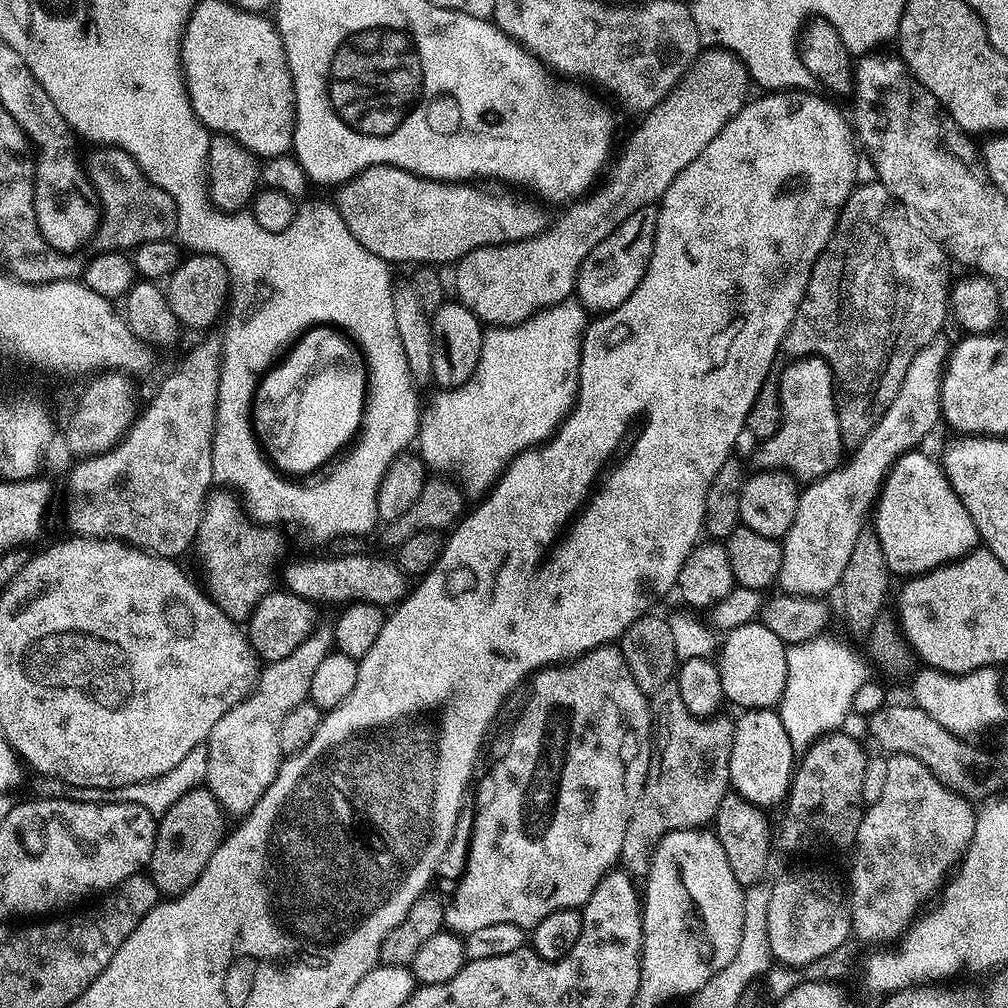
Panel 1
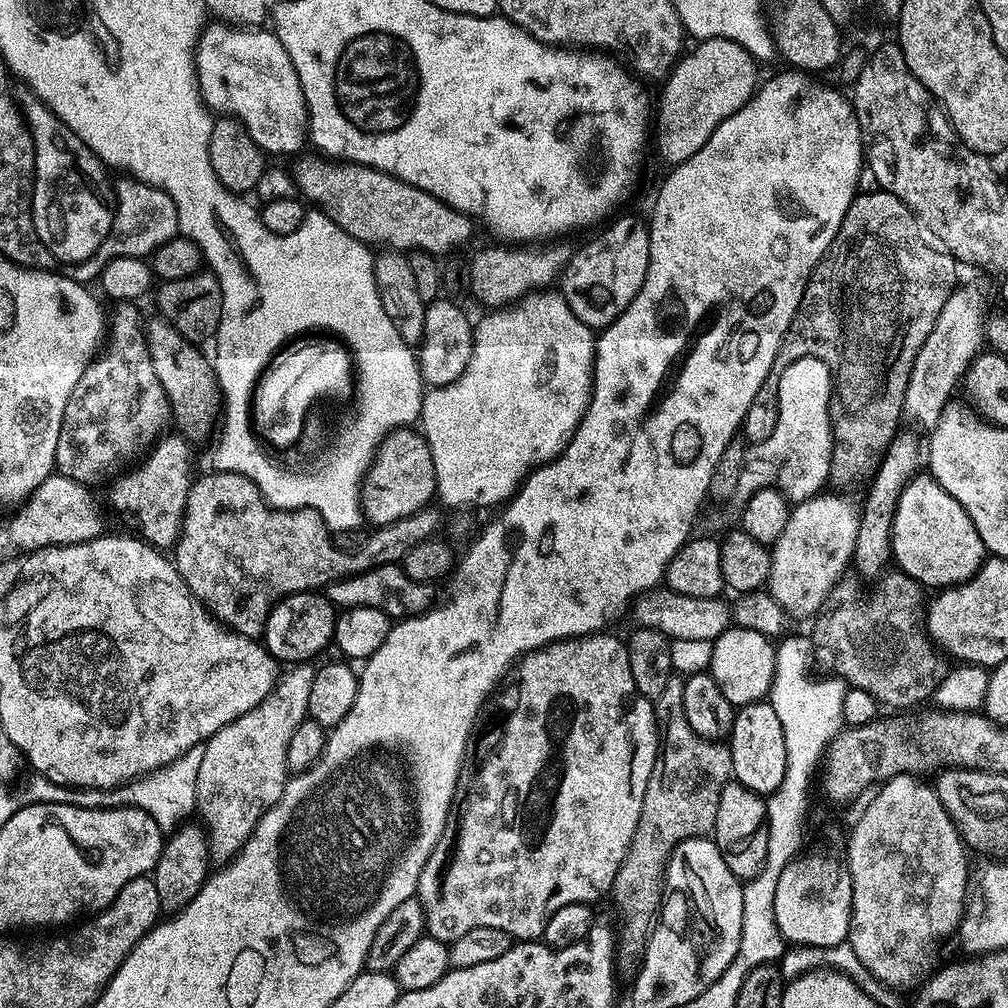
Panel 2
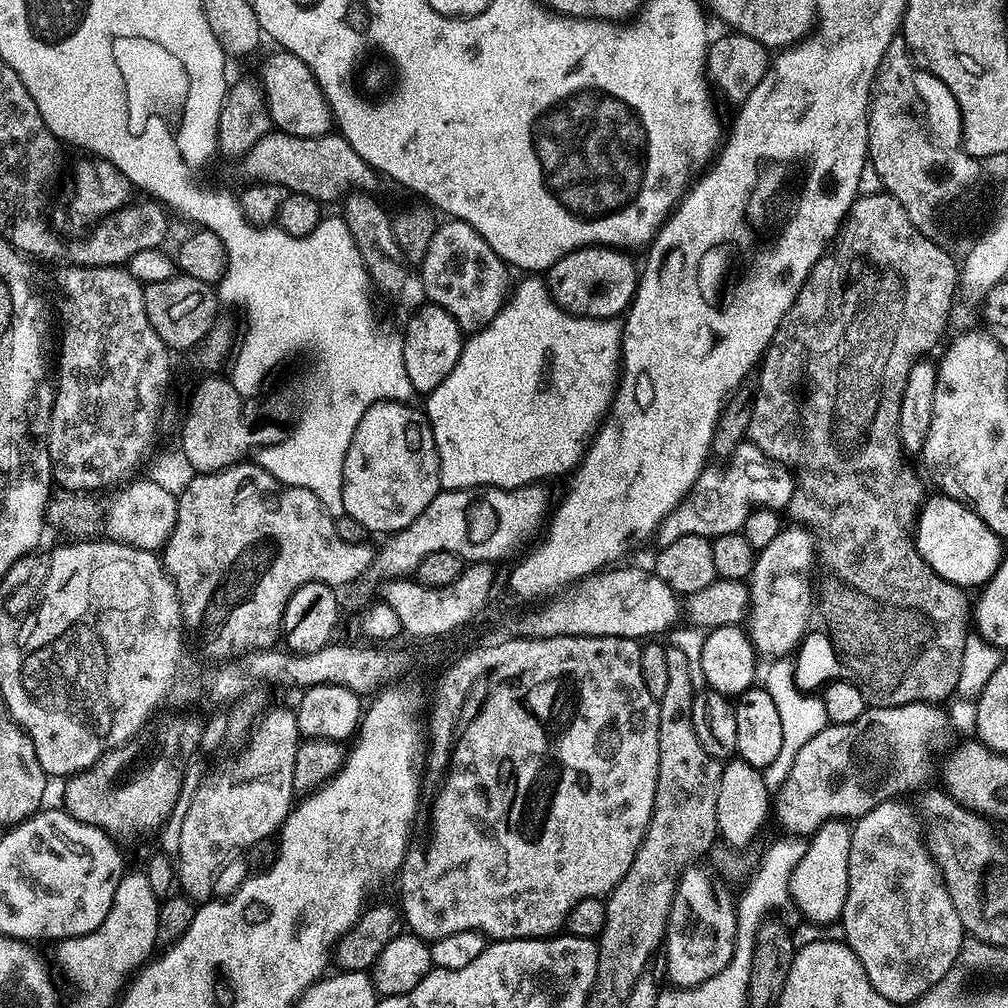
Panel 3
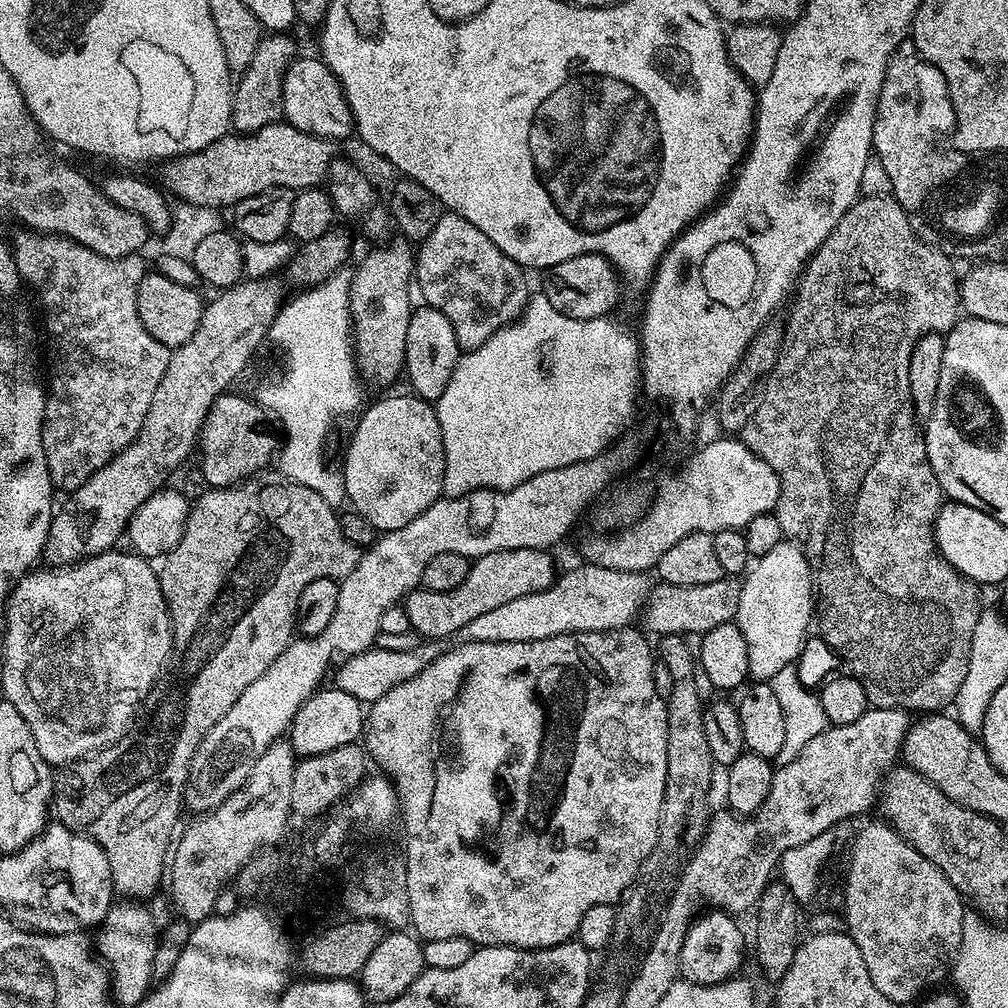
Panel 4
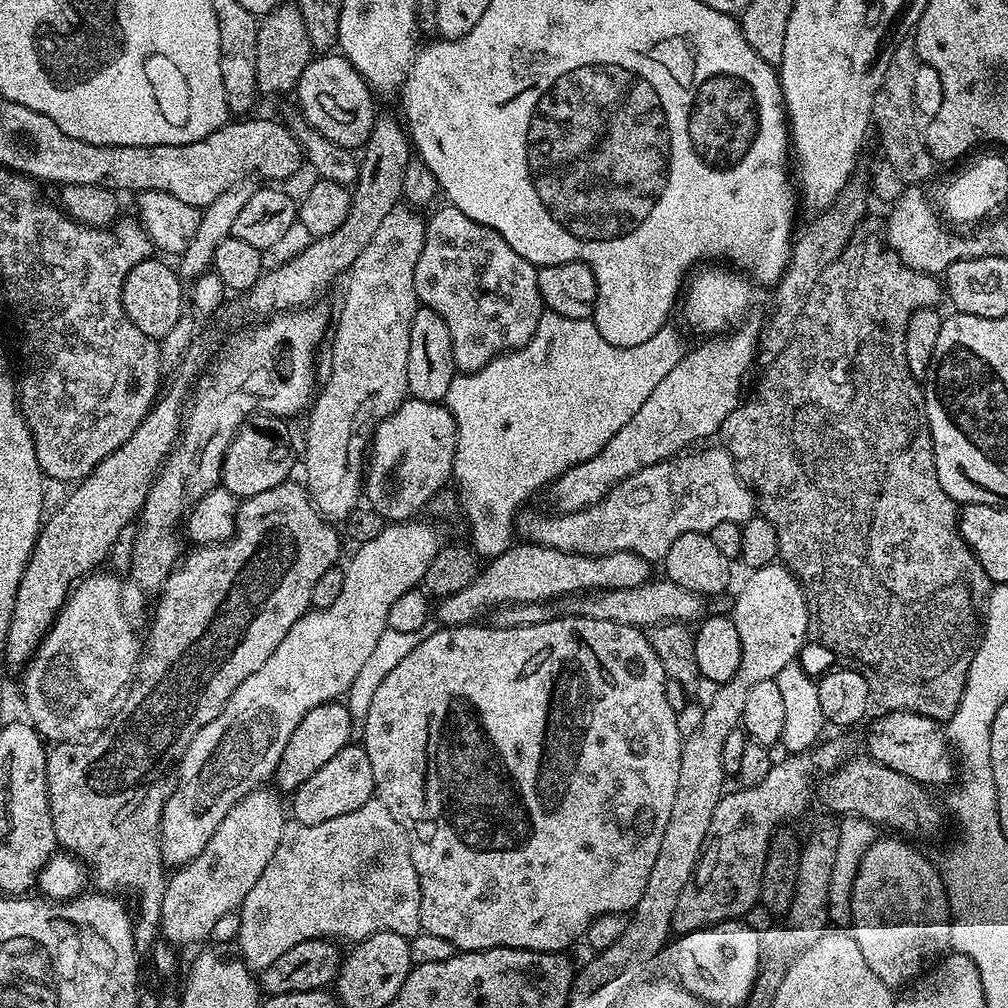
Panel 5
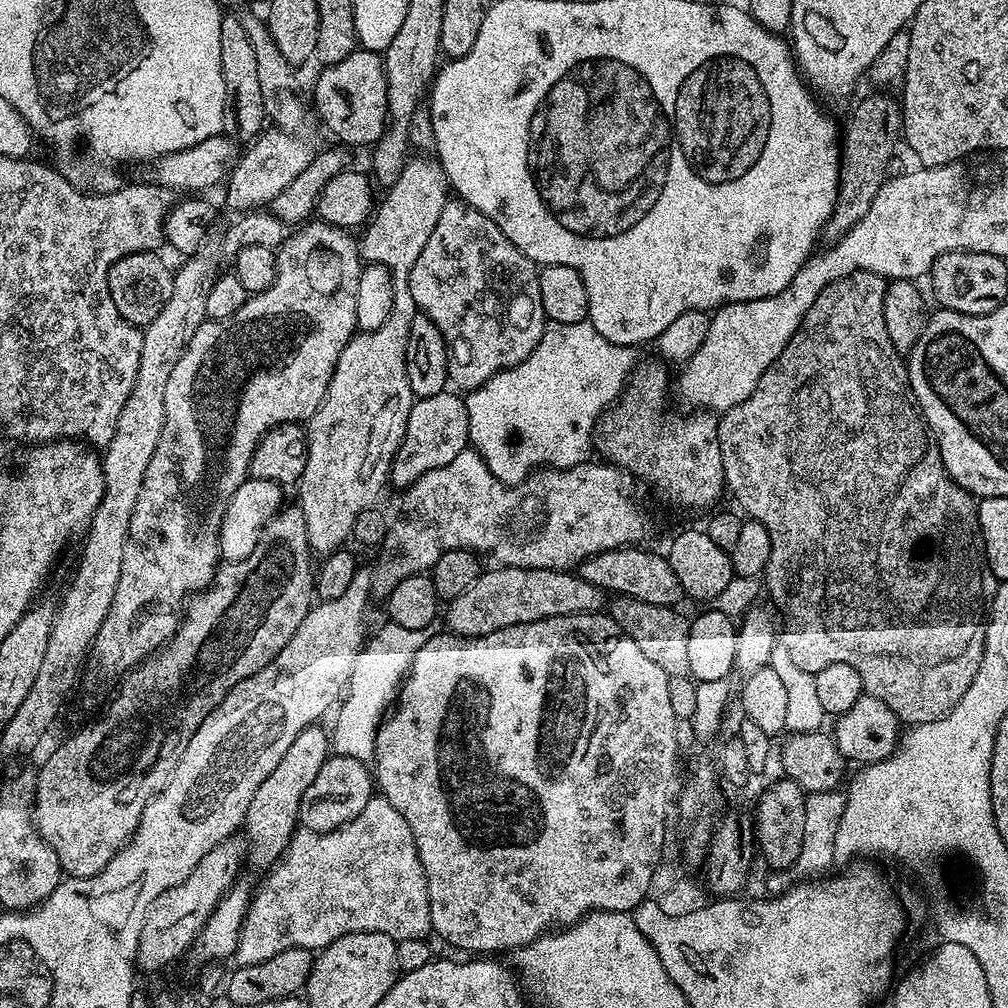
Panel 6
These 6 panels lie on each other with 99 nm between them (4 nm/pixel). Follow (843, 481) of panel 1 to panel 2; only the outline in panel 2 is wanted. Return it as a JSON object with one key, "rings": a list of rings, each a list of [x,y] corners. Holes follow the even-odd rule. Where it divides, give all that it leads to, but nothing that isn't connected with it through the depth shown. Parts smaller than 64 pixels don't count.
{"rings":[[[968,284],[965,288],[964,285],[957,286],[950,298],[946,298],[946,306],[942,306],[942,314],[938,314],[934,330],[930,330],[930,338],[922,342],[922,350],[918,350],[918,358],[914,360],[910,382],[906,386],[904,411],[921,424],[921,429],[931,430],[938,418],[942,418],[942,410],[953,399],[956,383],[965,379],[969,366],[981,355],[985,344],[984,292],[976,284]],[[817,494],[799,501],[789,511],[786,530],[771,545],[772,561],[767,591],[777,600],[789,617],[804,620],[812,616],[828,600],[840,575],[852,564],[854,538],[858,534],[860,514],[840,496]]]}

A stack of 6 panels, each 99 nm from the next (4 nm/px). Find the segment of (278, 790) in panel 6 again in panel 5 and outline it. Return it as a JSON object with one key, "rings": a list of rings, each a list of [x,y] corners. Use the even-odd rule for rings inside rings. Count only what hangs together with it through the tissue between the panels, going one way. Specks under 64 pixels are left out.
{"rings":[[[333,702],[314,706],[314,710],[310,710],[302,722],[298,722],[294,734],[290,734],[290,742],[286,742],[286,750],[282,750],[274,773],[275,787],[284,794],[295,792],[298,786],[302,786],[302,782],[306,782],[306,778],[312,777],[320,767],[326,766],[326,762],[330,762],[338,750],[350,743],[353,739],[352,723],[354,717],[349,712],[347,703]]]}

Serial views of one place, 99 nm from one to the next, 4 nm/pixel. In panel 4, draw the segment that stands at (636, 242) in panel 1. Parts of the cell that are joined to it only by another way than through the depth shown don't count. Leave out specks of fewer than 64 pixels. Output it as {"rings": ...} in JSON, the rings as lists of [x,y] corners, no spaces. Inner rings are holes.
{"rings":[[[578,254],[574,258],[566,258],[566,262],[558,262],[553,268],[543,273],[544,288],[542,295],[550,298],[550,306],[566,318],[598,318],[608,316],[611,308],[620,300],[622,281],[616,268],[605,256],[594,254]]]}

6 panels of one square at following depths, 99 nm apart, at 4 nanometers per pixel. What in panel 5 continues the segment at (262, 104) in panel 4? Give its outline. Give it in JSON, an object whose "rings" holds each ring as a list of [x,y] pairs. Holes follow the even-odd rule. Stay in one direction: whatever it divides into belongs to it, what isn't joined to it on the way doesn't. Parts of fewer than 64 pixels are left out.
{"rings":[[[277,3],[267,14],[259,17],[256,25],[258,30],[258,46],[256,47],[256,90],[261,97],[280,96],[283,92],[291,93],[300,81],[302,70],[314,59],[314,53],[310,46],[310,37],[306,34],[306,22],[302,22],[302,14],[296,8],[295,3]]]}

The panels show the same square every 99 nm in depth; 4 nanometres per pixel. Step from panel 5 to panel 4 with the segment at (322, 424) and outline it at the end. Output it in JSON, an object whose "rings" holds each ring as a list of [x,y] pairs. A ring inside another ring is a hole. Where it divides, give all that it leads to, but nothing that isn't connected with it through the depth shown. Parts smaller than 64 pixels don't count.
{"rings":[[[392,238],[373,248],[376,249],[350,276],[354,351],[356,367],[365,381],[377,380],[380,384],[388,384],[404,371],[406,326],[410,326],[414,311],[408,287],[411,289],[414,284],[416,252],[413,245],[403,238]]]}

